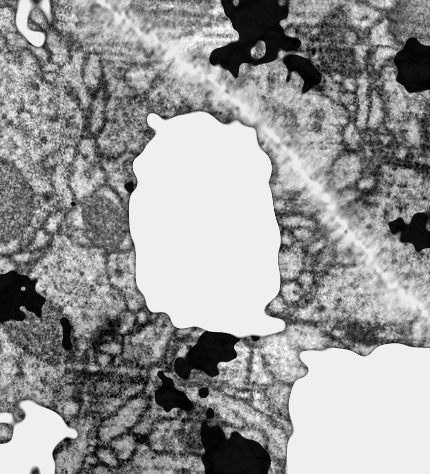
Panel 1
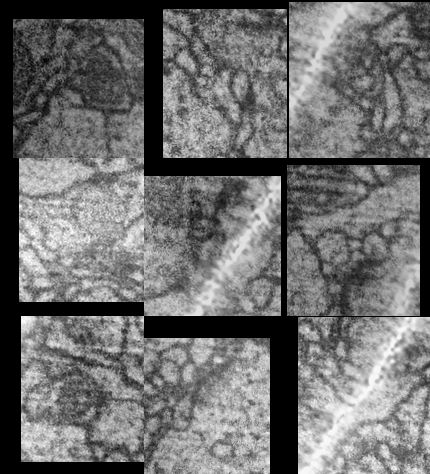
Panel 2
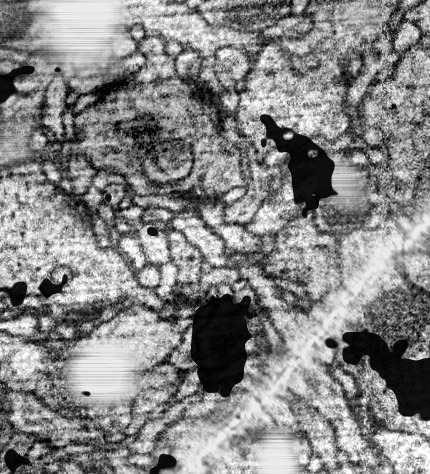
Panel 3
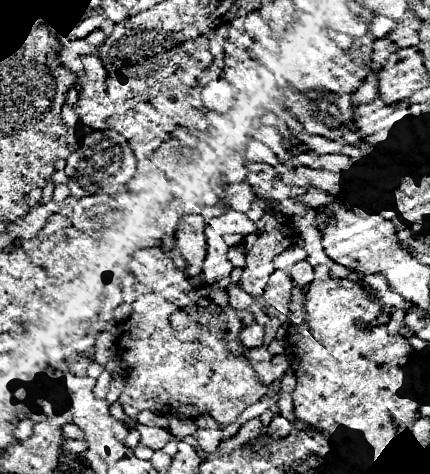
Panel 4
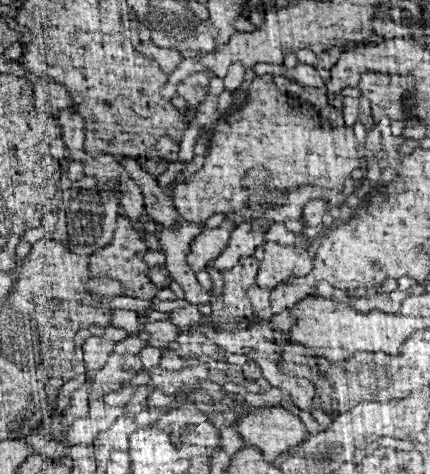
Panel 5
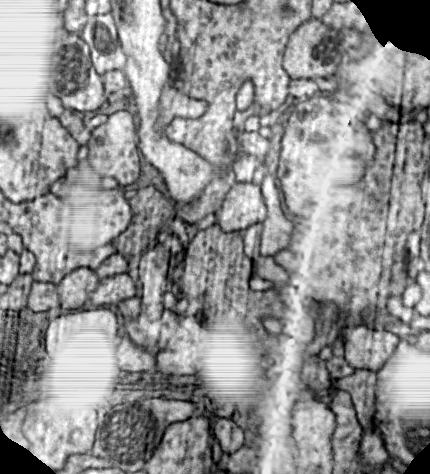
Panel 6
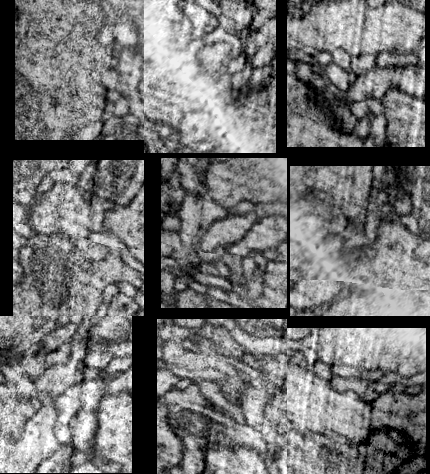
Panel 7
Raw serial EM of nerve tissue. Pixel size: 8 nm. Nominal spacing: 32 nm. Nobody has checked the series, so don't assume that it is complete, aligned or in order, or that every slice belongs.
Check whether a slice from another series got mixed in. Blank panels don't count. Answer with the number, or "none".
6

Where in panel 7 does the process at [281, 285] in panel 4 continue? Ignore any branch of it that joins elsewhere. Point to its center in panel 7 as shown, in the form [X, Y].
[315, 289]

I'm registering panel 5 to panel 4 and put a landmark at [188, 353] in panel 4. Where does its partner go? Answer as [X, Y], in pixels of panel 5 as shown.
[276, 160]

